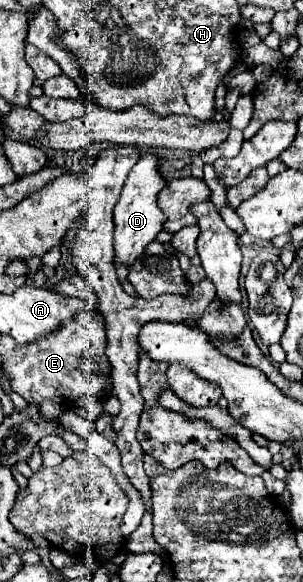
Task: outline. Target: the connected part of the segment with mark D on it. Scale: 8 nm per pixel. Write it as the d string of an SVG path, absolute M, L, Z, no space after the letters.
M152 154L142 156L134 168L130 170L126 184L122 188L122 194L114 206L114 252L116 252L116 264L124 264L126 268L130 268L134 264L134 260L144 252L144 248L156 238L156 234L162 230L162 222L164 222L164 214L156 204L156 196L158 192L166 186L164 178L158 172L158 164L156 158Z

